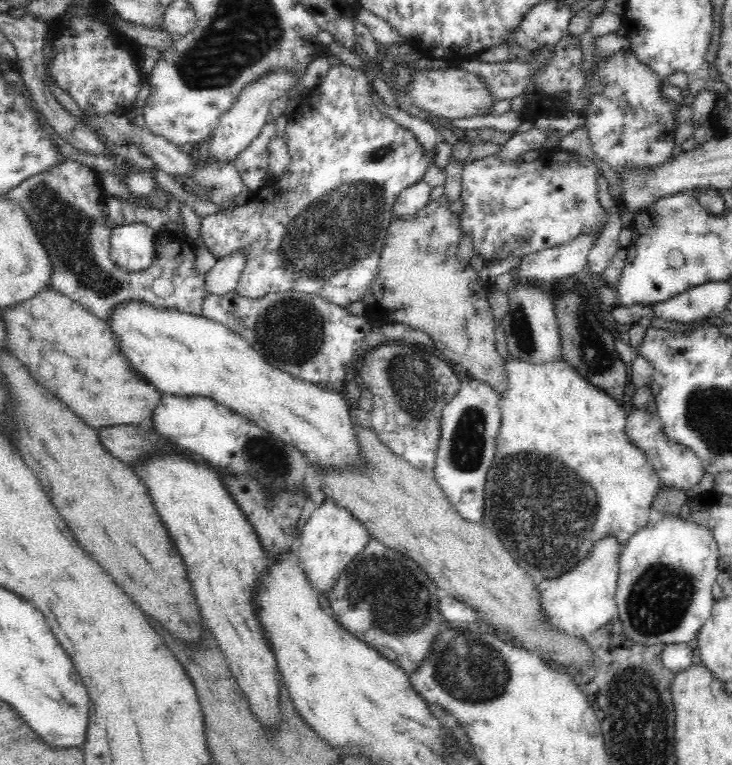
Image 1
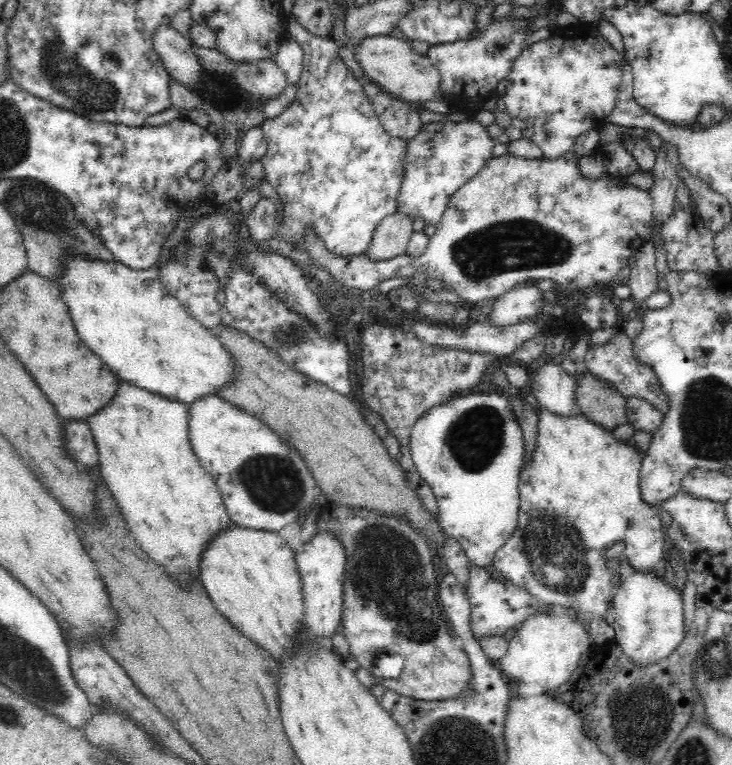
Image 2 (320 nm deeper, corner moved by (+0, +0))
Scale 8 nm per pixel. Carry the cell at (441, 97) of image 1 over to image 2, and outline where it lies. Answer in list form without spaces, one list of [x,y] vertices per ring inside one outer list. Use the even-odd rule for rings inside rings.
[[[389,35],[363,37],[358,43],[350,45],[355,48],[354,59],[362,72],[382,91],[392,98],[412,102],[418,107],[426,100],[432,100],[440,89],[440,74],[430,63],[426,55],[421,55],[408,40],[399,40]]]

